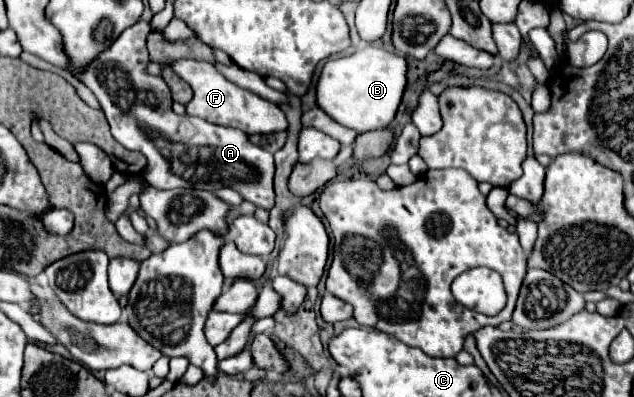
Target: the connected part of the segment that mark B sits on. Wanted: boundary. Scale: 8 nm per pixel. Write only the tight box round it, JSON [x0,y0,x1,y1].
[317,46,407,132]

